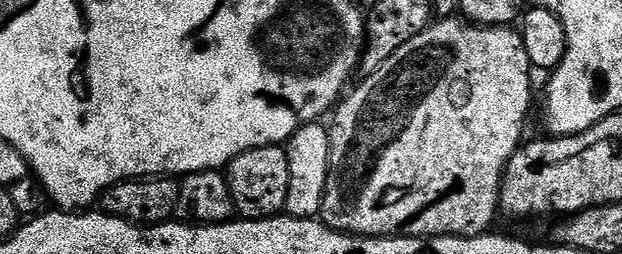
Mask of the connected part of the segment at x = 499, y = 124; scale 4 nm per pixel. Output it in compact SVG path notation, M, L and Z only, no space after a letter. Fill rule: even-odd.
M456 16L434 20L411 43L403 43L379 71L364 78L362 85L332 110L331 163L320 220L354 237L488 234L493 220L499 217L505 164L526 136L525 120L533 101L529 73L524 39L516 28L474 25Z

